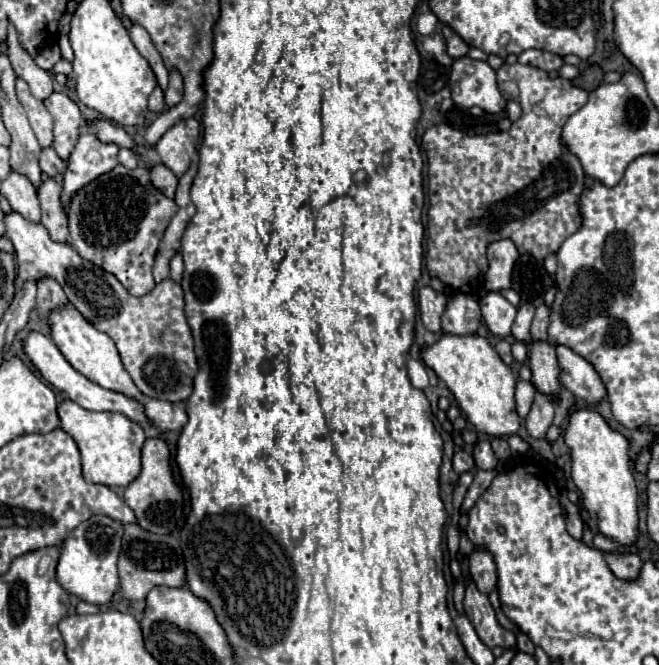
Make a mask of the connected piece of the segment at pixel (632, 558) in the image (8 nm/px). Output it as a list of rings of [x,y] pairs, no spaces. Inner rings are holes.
[[[606,552],[606,562],[612,568],[612,572],[620,578],[620,580],[638,580],[640,576],[640,568],[642,568],[642,560],[638,558],[638,554],[614,554],[614,552]]]

